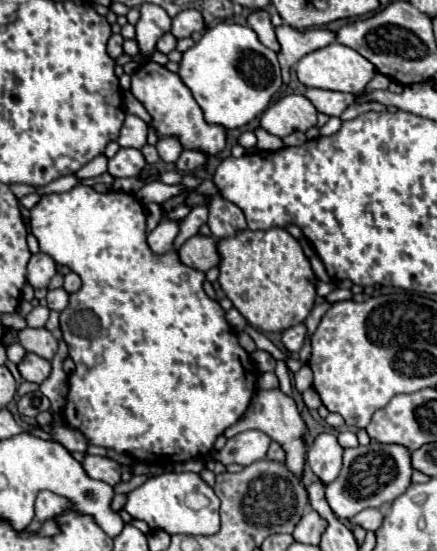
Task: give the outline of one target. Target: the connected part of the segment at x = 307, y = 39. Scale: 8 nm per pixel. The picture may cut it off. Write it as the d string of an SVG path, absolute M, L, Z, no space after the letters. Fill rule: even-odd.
M289 25L275 27L275 35L277 35L277 41L281 45L277 57L281 63L281 75L285 85L290 82L290 71L297 65L297 61L301 57L335 41L333 31L325 31L325 29L297 31Z

